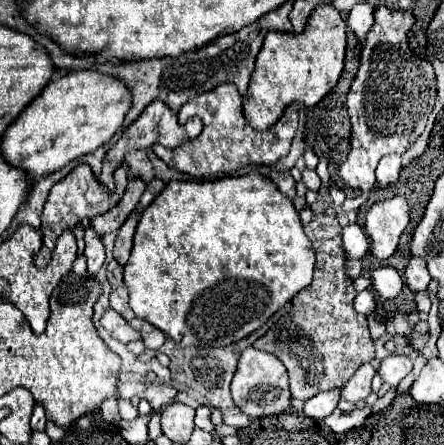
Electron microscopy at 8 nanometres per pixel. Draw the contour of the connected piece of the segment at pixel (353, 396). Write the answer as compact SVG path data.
M370 363L362 365L362 367L350 377L350 381L342 387L342 399L352 401L352 403L356 403L356 401L360 401L360 399L366 399L366 397L372 393L370 383L372 383L374 373L376 373L376 371L374 371L374 367L372 367Z

